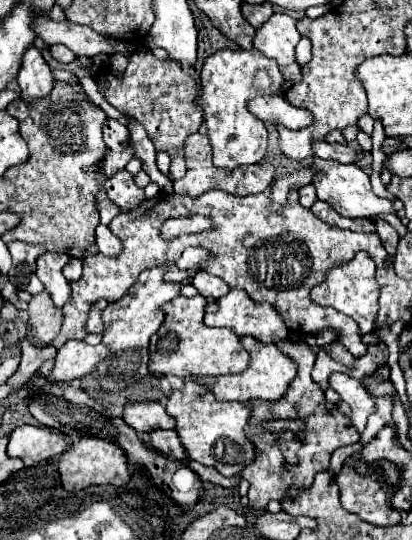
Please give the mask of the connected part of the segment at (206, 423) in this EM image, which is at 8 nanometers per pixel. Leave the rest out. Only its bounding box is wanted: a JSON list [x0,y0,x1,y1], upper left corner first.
[167,377,255,477]

